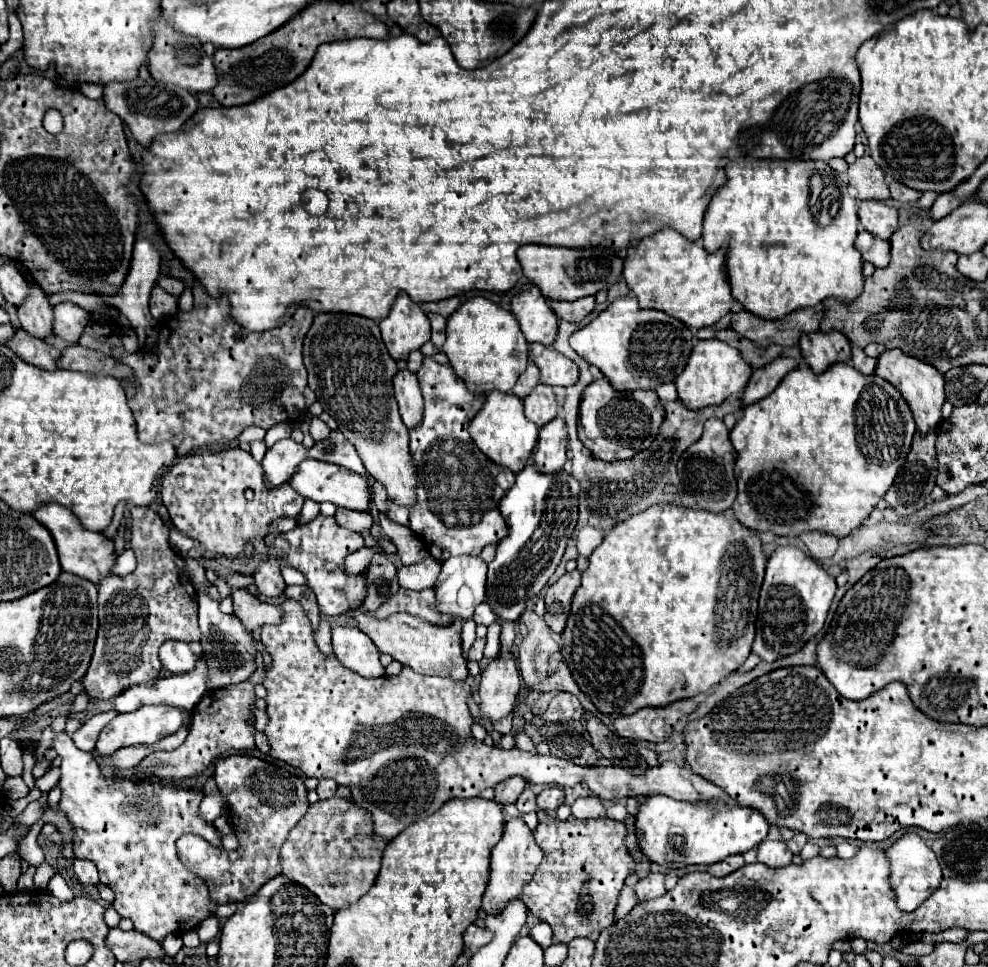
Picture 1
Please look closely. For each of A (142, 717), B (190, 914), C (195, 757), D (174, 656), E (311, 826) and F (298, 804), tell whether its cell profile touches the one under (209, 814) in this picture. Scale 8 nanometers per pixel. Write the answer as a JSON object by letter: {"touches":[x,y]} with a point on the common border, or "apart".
{"A":"apart","B":{"touches":[199,812]},"C":"apart","D":"apart","E":"apart","F":{"touches":[227,800]}}

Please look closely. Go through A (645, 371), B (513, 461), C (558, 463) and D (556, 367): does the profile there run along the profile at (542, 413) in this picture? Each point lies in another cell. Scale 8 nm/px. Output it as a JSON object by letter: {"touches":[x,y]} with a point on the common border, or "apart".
{"A":"apart","B":{"touches":[527,416]},"C":{"touches":[549,422]},"D":{"touches":[546,384]}}

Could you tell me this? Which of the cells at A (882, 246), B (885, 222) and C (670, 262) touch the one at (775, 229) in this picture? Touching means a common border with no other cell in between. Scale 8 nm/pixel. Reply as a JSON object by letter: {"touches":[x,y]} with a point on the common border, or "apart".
{"A":{"touches":[855,247]},"B":{"touches":[858,217]},"C":{"touches":[727,275]}}

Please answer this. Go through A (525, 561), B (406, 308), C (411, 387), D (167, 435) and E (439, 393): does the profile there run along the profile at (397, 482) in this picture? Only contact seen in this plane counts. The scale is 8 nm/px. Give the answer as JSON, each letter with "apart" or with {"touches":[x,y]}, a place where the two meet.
{"A":"apart","B":{"touches":[384,343]},"C":{"touches":[397,403]},"D":{"touches":[303,362]},"E":{"touches":[416,477]}}

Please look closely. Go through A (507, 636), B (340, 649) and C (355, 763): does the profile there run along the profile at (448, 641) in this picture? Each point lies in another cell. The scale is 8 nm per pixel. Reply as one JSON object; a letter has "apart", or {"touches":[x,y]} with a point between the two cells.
{"A":"apart","B":{"touches":[369,638]},"C":{"touches":[433,675]}}

